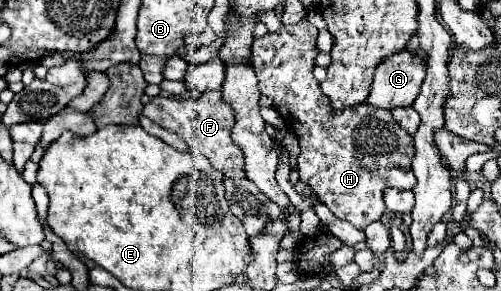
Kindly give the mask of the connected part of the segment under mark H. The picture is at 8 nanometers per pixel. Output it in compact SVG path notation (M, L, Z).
M303 19L297 25L285 25L279 35L267 33L263 37L257 37L251 49L251 63L259 77L261 93L273 99L273 107L281 113L287 129L291 129L299 139L299 177L307 185L311 185L319 201L325 203L337 219L345 219L357 229L365 229L369 223L379 221L385 211L381 193L387 185L402 190L411 190L416 185L411 167L415 147L411 135L397 127L393 115L383 109L369 109L369 105L363 103L351 109L343 109L339 113L331 113L331 103L327 101L317 79L313 77L313 61L317 57L317 33L319 31L307 19Z

